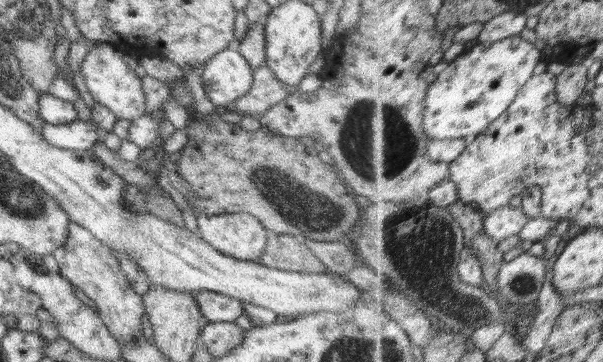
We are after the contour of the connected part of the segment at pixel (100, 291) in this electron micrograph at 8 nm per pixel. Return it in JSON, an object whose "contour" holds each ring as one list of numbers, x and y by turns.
{"contour":[[70,221,68,224,68,239,61,248,53,250,52,254,57,263,59,263,59,274,69,280,75,287,78,287,79,290,95,303,97,310,99,310,98,316,103,321,103,324,107,326,109,333,115,338,115,341,123,343,123,341,133,341,133,339,142,336,141,319,145,315,142,296,135,292,129,281,127,281,125,273,121,270,121,265,112,255,111,247,97,240,97,237,94,237,89,230,83,228,80,224]]}

